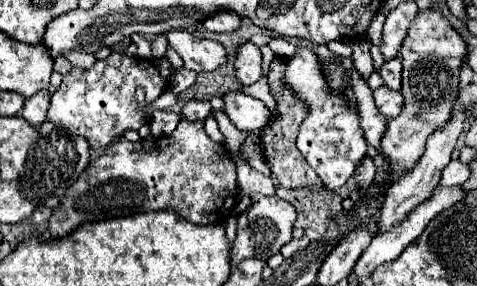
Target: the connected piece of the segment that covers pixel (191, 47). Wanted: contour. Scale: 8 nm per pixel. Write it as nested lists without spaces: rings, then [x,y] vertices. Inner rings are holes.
[[[173,30],[167,34],[169,46],[179,52],[185,68],[195,72],[213,72],[227,62],[227,50],[215,40],[197,38],[185,30]]]

